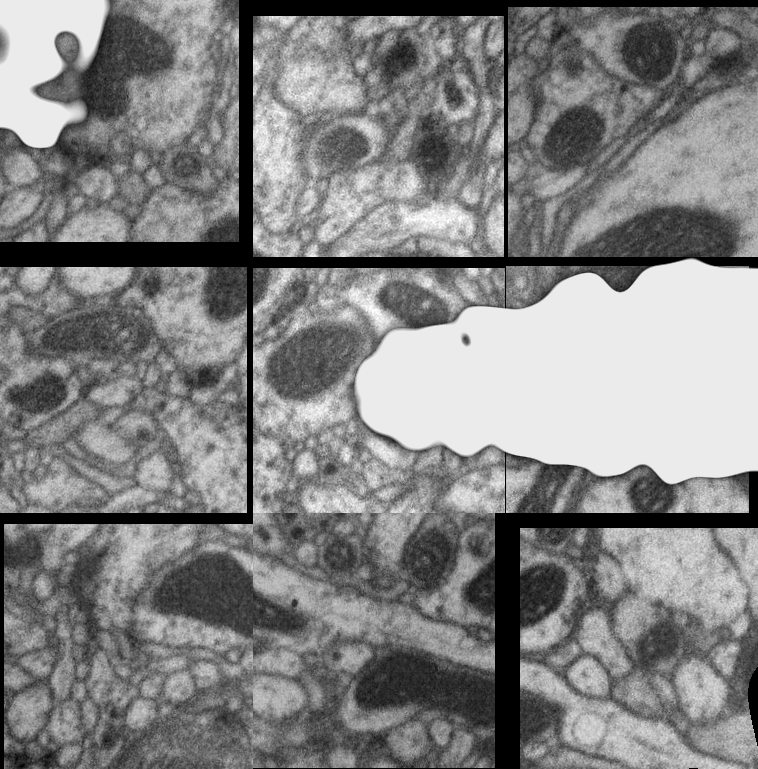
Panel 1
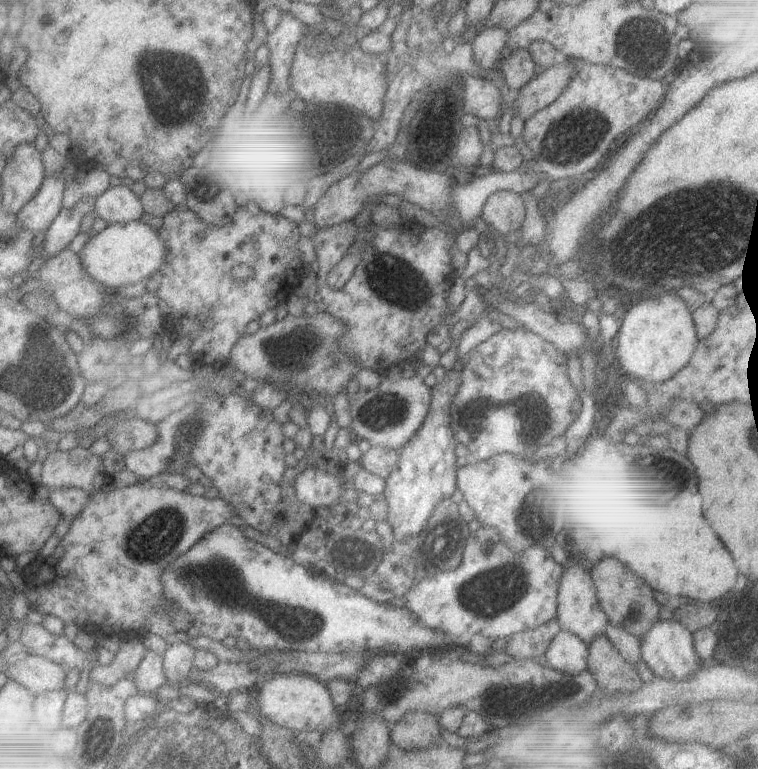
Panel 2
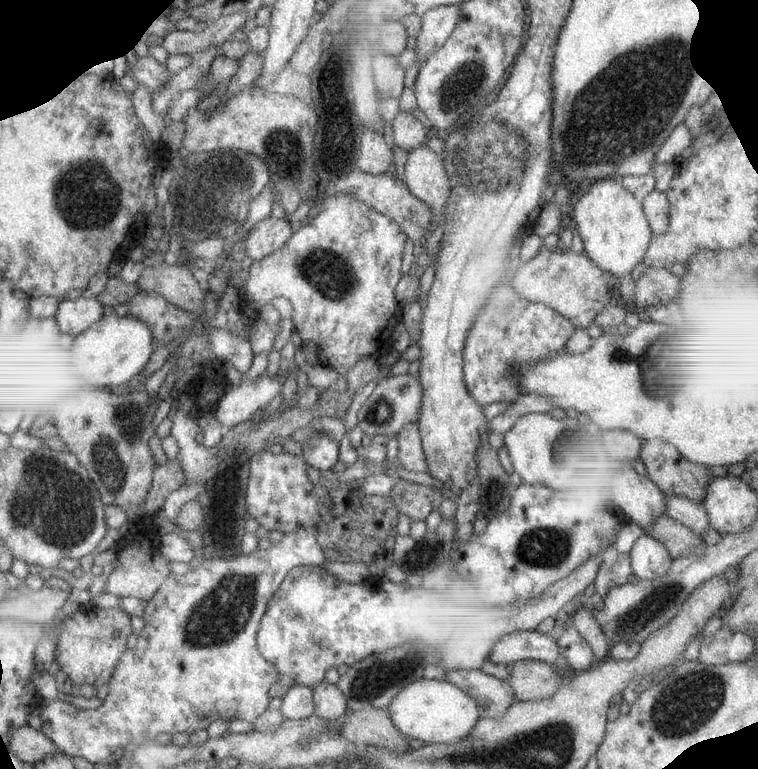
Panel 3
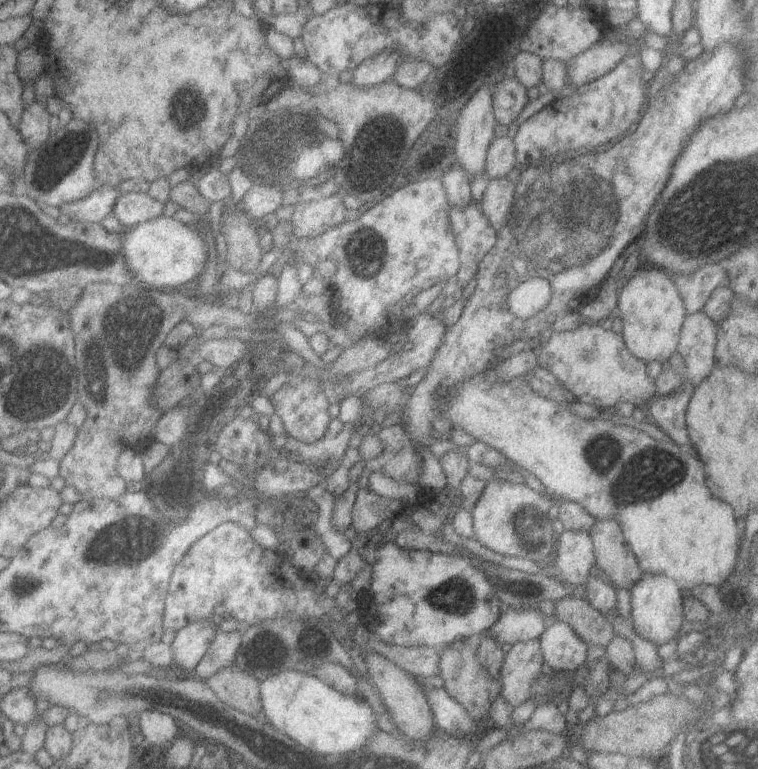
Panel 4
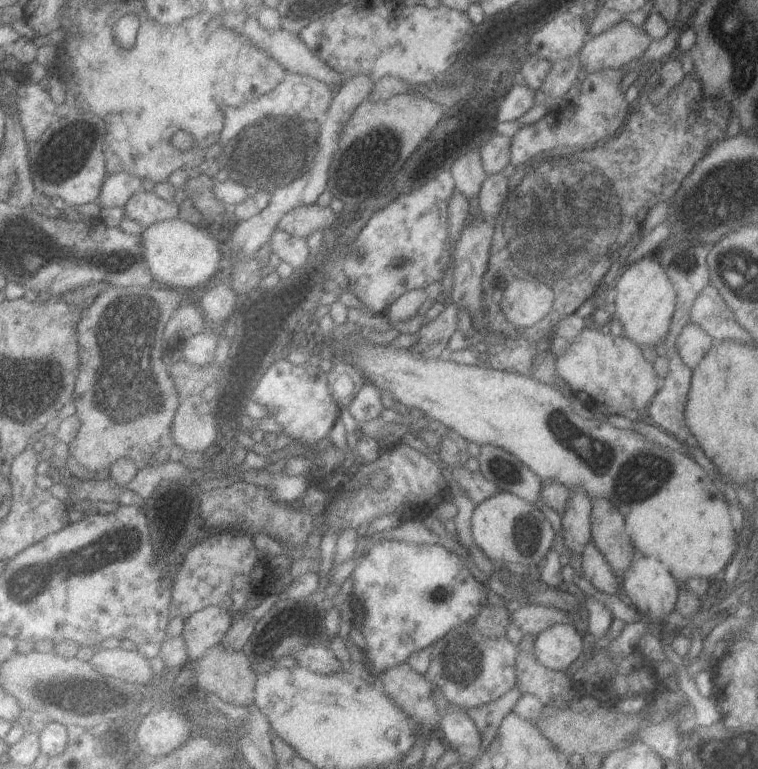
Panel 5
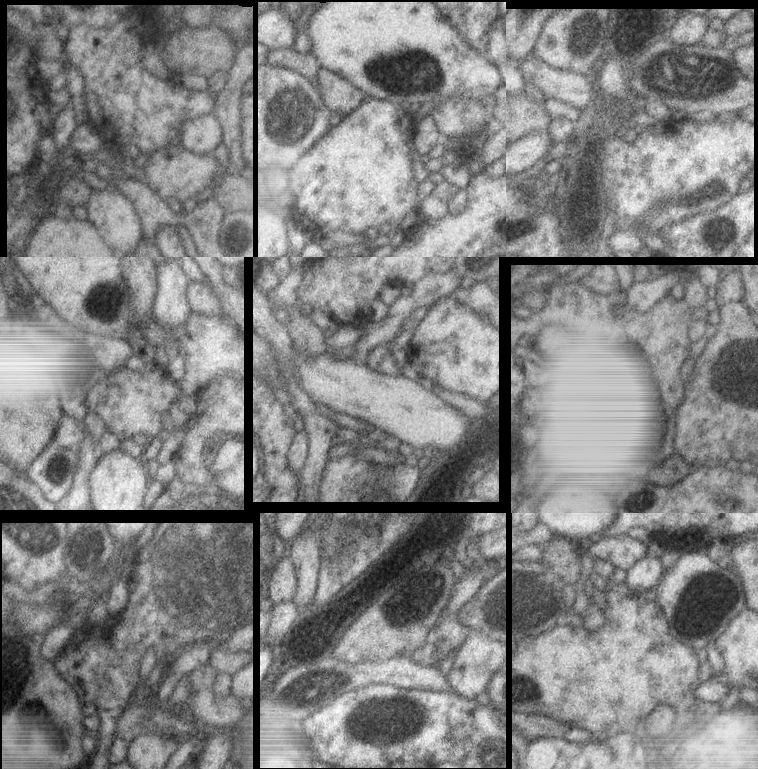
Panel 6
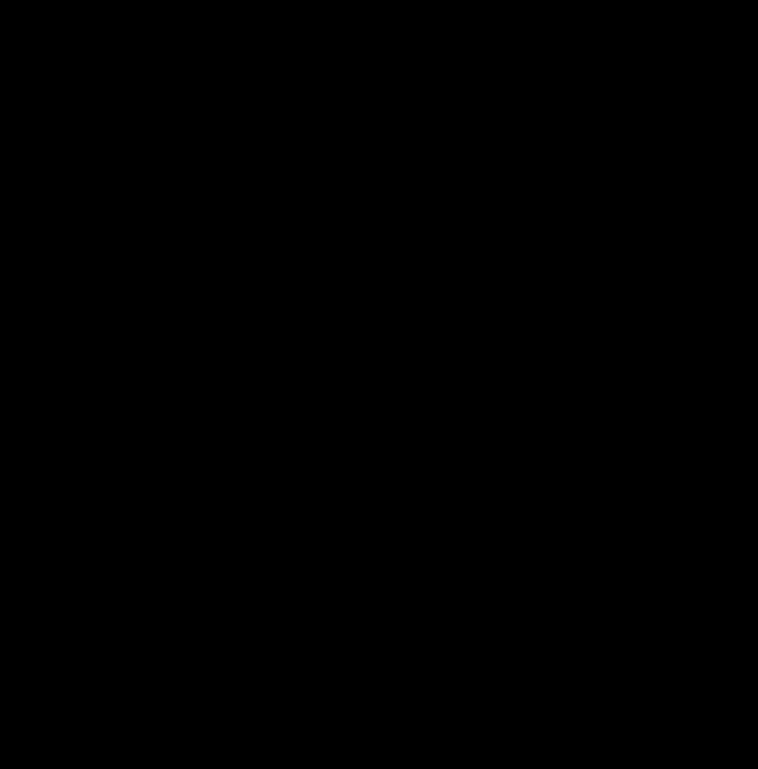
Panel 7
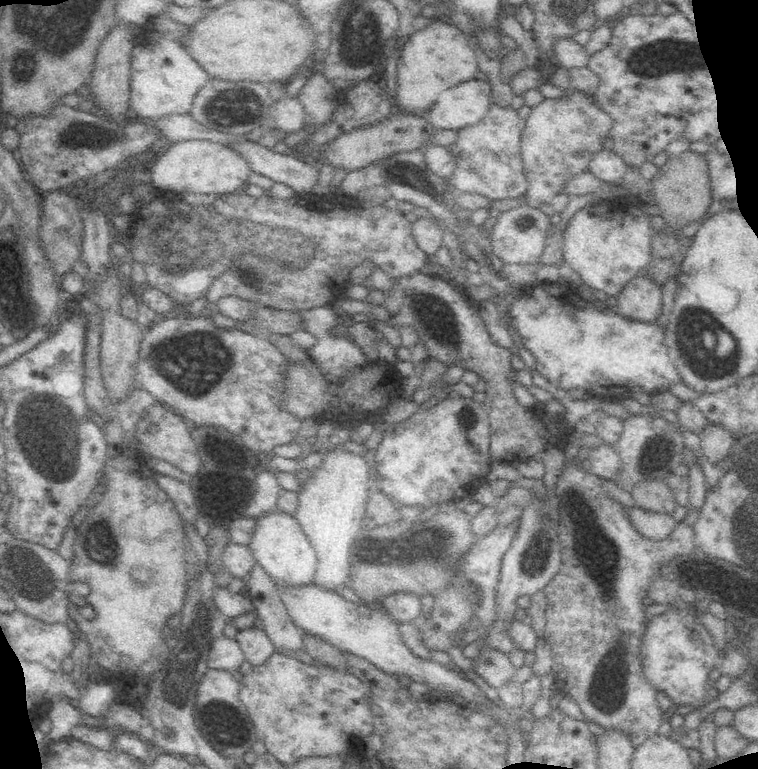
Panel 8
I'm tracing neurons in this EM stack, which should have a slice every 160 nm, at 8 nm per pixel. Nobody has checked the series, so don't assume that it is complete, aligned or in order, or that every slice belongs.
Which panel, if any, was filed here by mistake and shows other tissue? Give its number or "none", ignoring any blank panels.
none

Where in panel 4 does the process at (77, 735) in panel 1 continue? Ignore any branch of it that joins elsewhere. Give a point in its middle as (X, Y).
(20, 706)

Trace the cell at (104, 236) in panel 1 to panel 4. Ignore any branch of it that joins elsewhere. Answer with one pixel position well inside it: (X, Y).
(162, 252)

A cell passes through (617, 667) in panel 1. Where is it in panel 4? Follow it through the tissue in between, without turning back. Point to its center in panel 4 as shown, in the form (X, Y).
(575, 556)

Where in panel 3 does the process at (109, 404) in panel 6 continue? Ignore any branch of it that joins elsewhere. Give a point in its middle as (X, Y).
(573, 285)

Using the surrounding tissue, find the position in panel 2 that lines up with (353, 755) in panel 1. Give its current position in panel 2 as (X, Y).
(364, 757)

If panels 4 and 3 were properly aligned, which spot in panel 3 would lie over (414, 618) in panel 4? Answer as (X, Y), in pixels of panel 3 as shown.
(500, 588)

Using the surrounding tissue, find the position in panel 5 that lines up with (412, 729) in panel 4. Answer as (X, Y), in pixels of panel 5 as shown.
(412, 729)

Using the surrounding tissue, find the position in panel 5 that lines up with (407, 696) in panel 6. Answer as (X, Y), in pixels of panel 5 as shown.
(372, 71)

